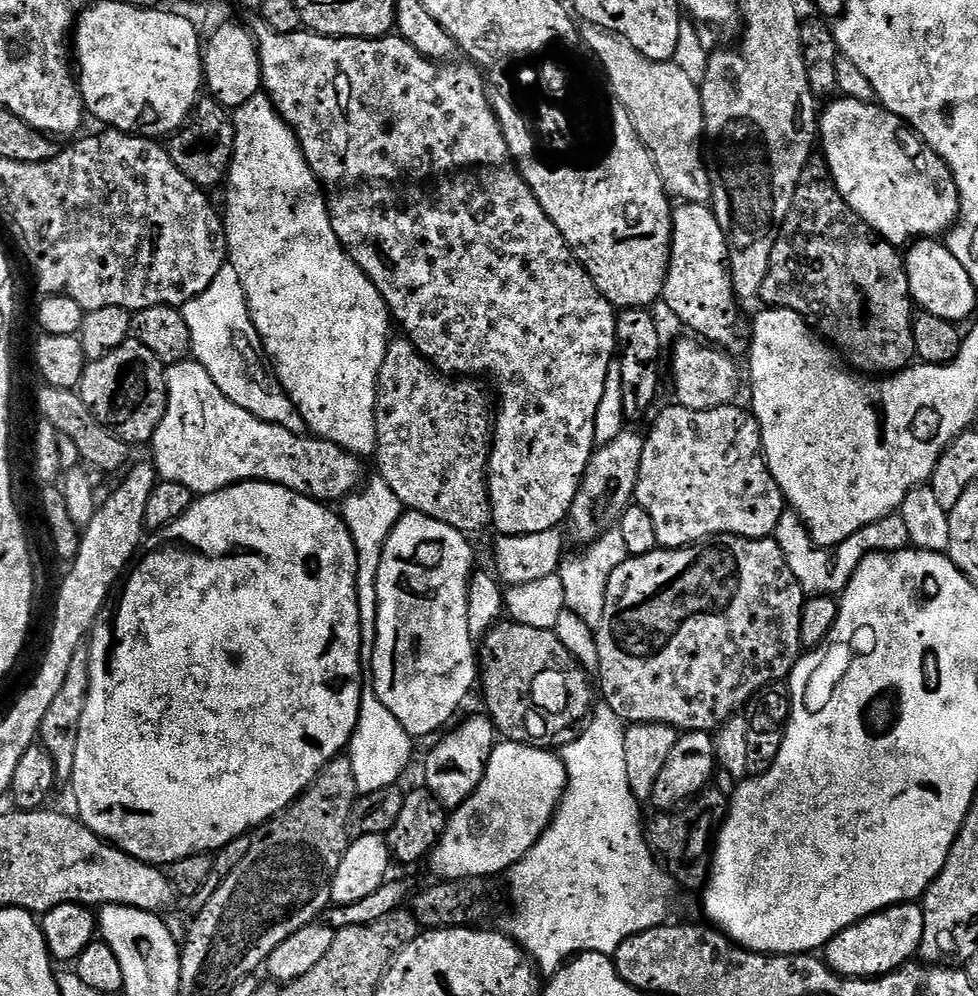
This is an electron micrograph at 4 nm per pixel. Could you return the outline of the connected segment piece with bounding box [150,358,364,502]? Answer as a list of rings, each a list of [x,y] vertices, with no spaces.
[[[195,358],[167,365],[164,378],[168,387],[168,405],[150,441],[150,460],[155,464],[161,481],[181,483],[193,494],[207,494],[228,488],[231,484],[242,484],[245,480],[266,480],[321,502],[343,501],[345,496],[352,495],[361,487],[360,475],[364,472],[360,465],[363,464],[361,457],[342,450],[329,440],[321,440],[311,434],[299,436],[282,426],[254,418],[254,414],[242,410],[242,406],[234,406],[234,402],[230,402],[230,398],[214,386],[214,378],[206,374]]]

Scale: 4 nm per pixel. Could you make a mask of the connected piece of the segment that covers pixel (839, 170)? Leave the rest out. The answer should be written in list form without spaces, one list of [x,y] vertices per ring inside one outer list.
[[[849,96],[843,98],[836,98],[836,101],[829,106],[828,109],[821,111],[818,116],[818,144],[822,149],[824,147],[824,160],[829,172],[832,174],[832,181],[836,184],[836,188],[842,194],[842,198],[846,198],[849,206],[855,210],[858,215],[863,218],[865,225],[871,231],[875,232],[877,237],[888,240],[904,240],[912,232],[912,220],[948,220],[947,222],[955,221],[958,211],[958,201],[960,195],[958,194],[958,186],[954,182],[954,174],[950,174],[950,170],[946,166],[946,162],[934,149],[925,145],[921,140],[920,135],[909,128],[904,123],[901,116],[895,116],[893,112],[888,111],[887,108],[881,106],[879,103],[873,102],[867,104],[866,102],[858,102]]]

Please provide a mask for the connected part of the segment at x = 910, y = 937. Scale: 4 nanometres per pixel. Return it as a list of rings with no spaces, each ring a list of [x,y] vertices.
[[[905,902],[883,908],[873,916],[862,918],[854,926],[842,930],[822,949],[822,959],[839,976],[853,980],[871,980],[889,976],[919,953],[924,929],[924,910],[919,903]]]

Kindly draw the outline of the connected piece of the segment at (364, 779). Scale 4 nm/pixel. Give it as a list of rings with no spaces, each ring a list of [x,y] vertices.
[[[365,687],[360,696],[358,726],[354,730],[352,741],[348,743],[346,749],[348,761],[354,770],[354,786],[357,793],[365,796],[366,794],[374,794],[374,790],[399,785],[401,783],[400,775],[407,770],[408,763],[412,760],[412,744],[414,744],[414,738],[406,730],[402,730],[402,722],[398,722],[398,718],[394,718],[394,714],[390,714],[390,710],[386,710],[386,706],[382,706],[382,698],[378,698],[378,694],[372,687]]]

